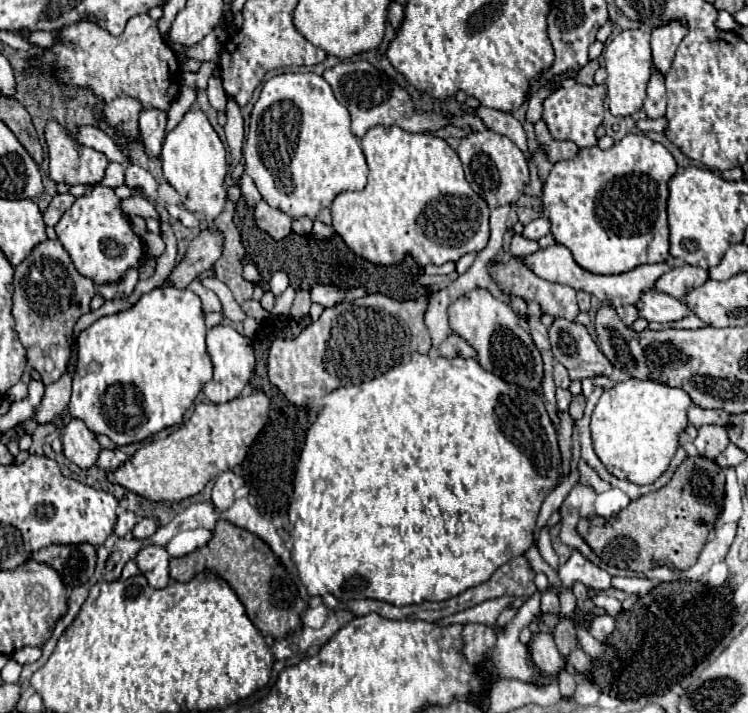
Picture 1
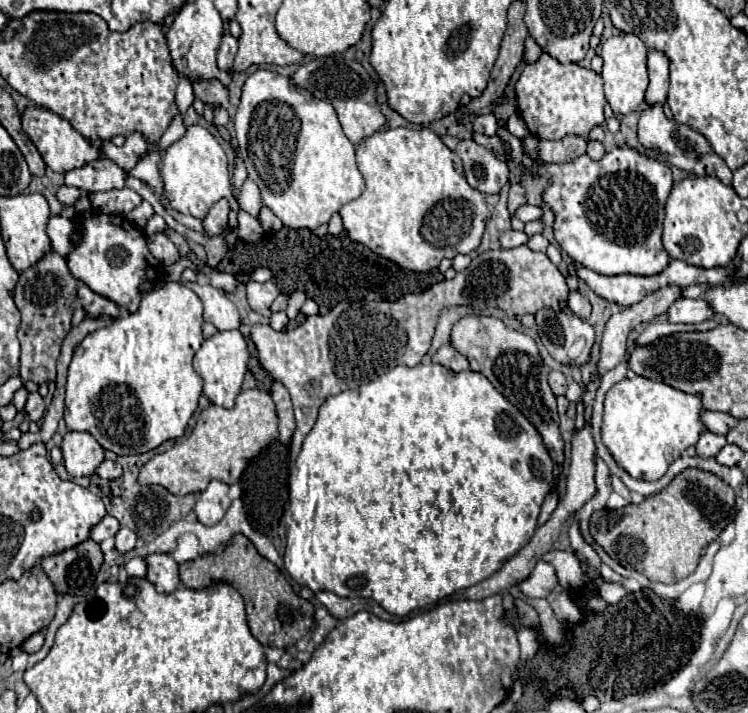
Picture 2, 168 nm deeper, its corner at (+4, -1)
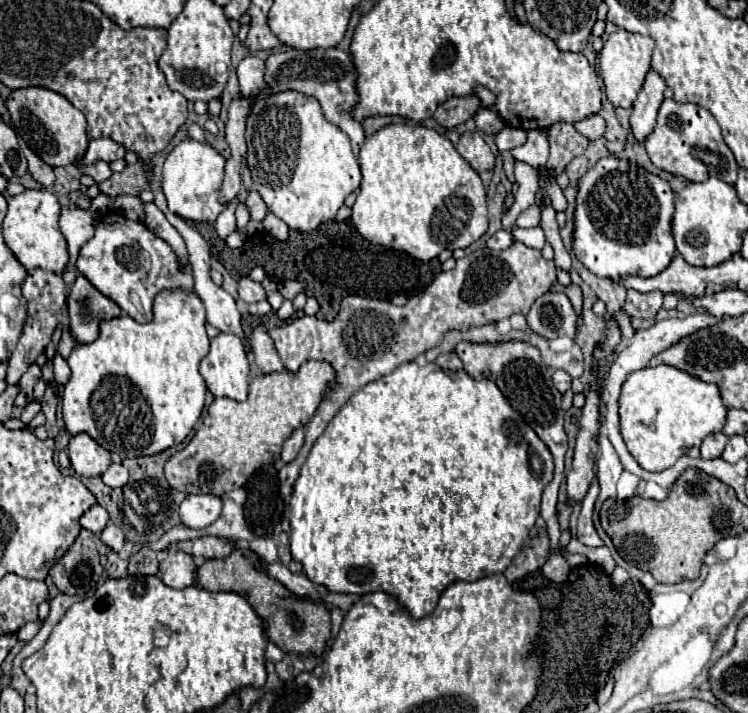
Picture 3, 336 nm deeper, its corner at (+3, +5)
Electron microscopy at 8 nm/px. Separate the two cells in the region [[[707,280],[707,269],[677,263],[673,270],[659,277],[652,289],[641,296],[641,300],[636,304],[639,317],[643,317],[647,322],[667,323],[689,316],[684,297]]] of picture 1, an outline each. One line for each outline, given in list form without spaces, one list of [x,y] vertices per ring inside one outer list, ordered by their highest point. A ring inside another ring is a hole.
[[[677,263],[673,266],[673,270],[659,277],[652,289],[657,293],[684,300],[687,293],[696,287],[701,287],[707,280],[709,280],[707,269]]]
[[[653,289],[645,291],[636,306],[639,317],[643,317],[647,322],[679,321],[690,314],[684,300],[657,293]]]

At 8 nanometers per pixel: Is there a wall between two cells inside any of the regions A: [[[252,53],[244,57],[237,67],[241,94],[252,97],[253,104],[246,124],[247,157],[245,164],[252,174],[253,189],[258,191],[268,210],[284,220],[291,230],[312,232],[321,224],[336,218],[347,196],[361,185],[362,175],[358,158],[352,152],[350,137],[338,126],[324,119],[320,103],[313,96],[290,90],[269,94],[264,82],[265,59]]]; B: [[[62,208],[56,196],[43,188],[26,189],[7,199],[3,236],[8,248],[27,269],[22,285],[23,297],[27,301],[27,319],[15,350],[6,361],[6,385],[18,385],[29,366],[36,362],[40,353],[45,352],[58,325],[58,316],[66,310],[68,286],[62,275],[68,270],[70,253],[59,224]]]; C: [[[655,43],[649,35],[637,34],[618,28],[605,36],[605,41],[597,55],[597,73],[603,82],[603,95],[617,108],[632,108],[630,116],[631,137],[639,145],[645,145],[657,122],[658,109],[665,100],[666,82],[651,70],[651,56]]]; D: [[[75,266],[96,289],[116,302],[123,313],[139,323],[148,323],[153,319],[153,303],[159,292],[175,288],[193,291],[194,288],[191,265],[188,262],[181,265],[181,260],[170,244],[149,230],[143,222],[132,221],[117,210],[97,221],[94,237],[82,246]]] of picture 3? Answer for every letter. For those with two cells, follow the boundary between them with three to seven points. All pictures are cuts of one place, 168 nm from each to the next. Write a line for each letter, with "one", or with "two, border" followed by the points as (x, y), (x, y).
A: one
B: two, border (27, 271), (33, 267), (40, 267), (61, 275)
C: two, border (650, 68), (639, 89), (633, 107)
D: one

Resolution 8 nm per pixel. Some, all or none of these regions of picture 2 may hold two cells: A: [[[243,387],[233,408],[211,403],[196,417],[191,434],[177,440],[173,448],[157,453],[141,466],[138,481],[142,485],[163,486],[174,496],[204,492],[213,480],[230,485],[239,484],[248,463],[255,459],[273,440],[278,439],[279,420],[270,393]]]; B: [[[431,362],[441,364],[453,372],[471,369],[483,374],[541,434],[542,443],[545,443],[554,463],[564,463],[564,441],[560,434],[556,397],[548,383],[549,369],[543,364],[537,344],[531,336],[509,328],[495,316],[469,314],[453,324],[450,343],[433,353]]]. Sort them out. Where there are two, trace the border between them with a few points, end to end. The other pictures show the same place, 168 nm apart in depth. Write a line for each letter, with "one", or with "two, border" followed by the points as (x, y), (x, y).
A: one
B: two, border (449, 343), (468, 361), (470, 368)

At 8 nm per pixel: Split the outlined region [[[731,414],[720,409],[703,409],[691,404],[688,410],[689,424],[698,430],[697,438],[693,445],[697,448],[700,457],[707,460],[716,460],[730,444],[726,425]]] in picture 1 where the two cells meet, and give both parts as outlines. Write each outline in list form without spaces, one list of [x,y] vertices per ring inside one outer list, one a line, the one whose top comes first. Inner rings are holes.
[[[691,404],[688,410],[689,424],[693,425],[697,430],[703,425],[728,425],[731,414],[720,409],[703,409],[695,404]]]
[[[703,425],[698,430],[697,438],[693,440],[700,457],[716,460],[730,444],[726,426]]]

